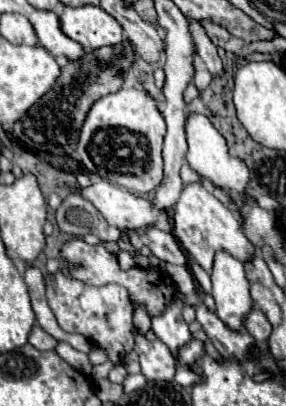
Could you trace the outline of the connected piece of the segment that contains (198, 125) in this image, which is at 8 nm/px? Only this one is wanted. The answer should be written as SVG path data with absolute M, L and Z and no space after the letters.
M192 114L186 118L186 136L188 136L188 154L186 154L186 160L188 164L200 174L204 176L206 180L210 180L212 184L216 186L222 186L222 188L228 188L230 192L238 192L240 196L246 194L248 190L248 180L250 180L250 174L248 174L248 168L244 166L242 160L238 158L232 158L228 154L228 148L226 148L226 140L222 138L222 134L210 124L210 120L202 114Z

